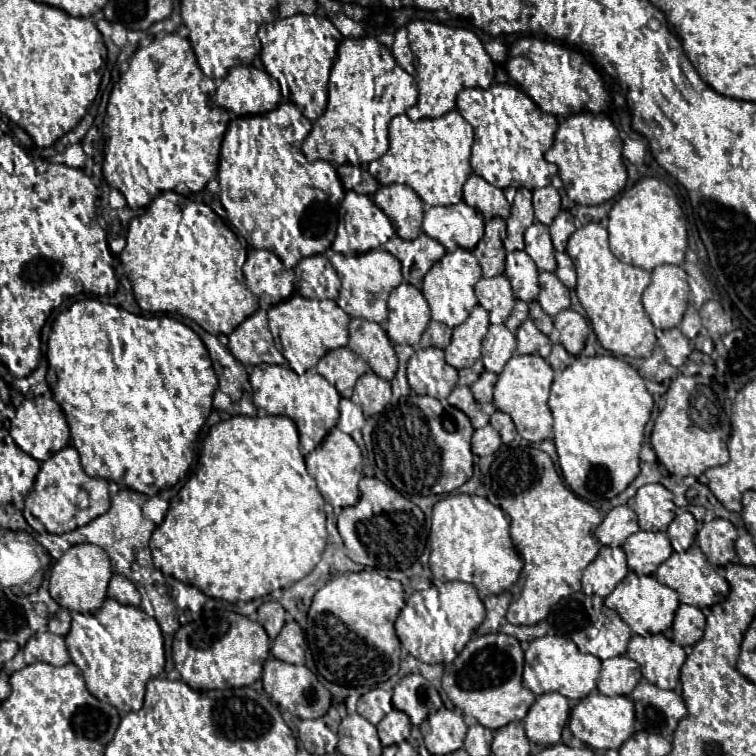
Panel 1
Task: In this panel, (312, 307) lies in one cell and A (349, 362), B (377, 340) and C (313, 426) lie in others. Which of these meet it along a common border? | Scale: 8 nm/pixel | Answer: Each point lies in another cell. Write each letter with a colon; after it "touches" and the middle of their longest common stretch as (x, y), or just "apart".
A: touches (325, 354)
B: touches (348, 331)
C: touches (302, 373)

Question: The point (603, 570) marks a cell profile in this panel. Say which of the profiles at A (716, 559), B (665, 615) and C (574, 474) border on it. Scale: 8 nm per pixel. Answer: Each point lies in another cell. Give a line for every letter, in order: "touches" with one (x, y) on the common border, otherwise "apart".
A: apart
B: touches (617, 584)
C: apart

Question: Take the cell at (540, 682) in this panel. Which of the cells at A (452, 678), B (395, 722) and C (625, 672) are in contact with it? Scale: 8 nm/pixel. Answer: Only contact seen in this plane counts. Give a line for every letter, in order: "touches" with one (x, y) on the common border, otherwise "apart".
A: touches (522, 673)
B: apart
C: touches (598, 675)

